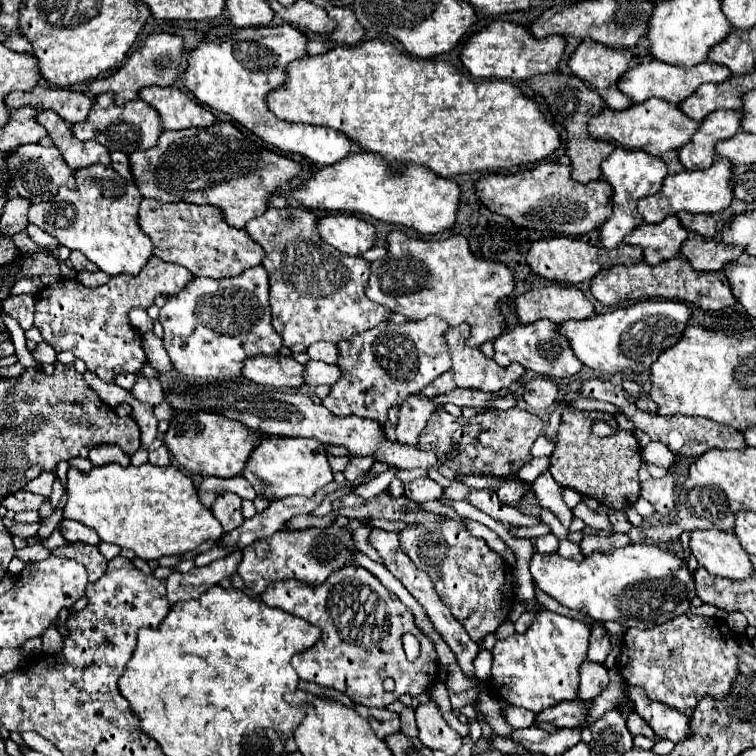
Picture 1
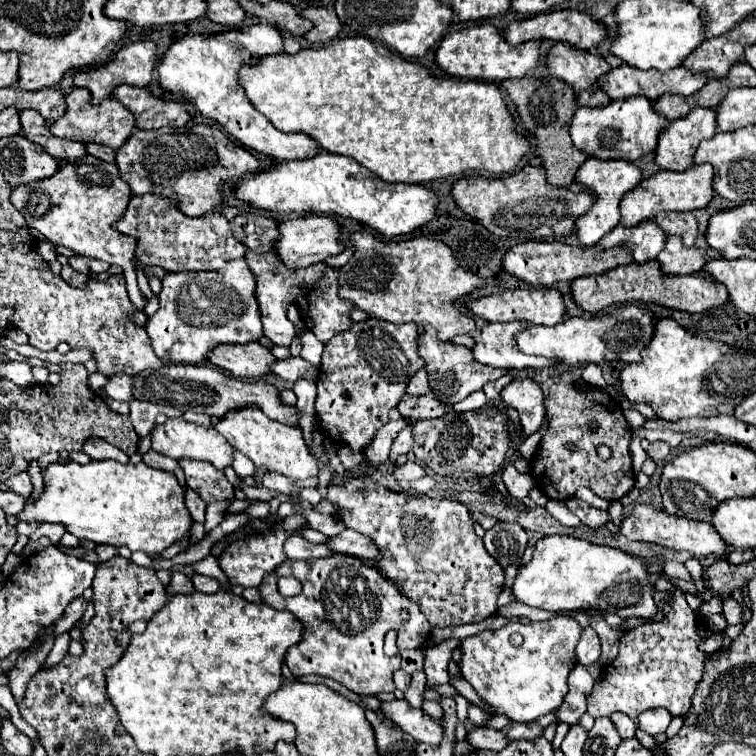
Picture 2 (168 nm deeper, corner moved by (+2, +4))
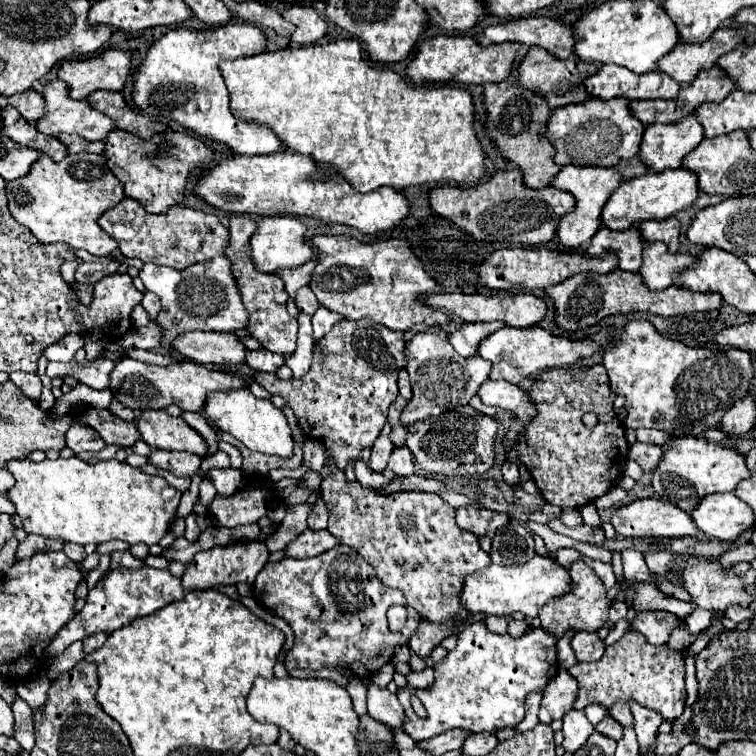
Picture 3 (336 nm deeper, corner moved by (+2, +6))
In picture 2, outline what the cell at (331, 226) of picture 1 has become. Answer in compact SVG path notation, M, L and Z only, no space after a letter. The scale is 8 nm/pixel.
M300 216L292 220L280 222L280 236L276 242L280 258L286 262L288 268L310 266L316 262L326 260L328 256L338 256L346 244L340 240L340 224L332 216Z

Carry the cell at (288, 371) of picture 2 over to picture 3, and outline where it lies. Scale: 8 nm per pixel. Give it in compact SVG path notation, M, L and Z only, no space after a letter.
M260 348L260 350L248 350L244 362L246 362L250 368L260 370L260 372L276 372L276 370L284 364L284 356Z

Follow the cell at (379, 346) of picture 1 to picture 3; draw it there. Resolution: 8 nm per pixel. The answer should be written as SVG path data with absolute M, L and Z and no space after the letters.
M340 320L332 326L332 330L314 342L312 348L312 364L310 370L302 378L280 380L274 372L254 372L254 380L264 386L270 394L278 394L292 408L304 436L324 442L332 462L346 470L346 466L360 456L362 448L372 448L372 440L378 438L380 430L386 424L388 406L398 396L398 372L404 368L404 338L400 332L384 328L380 324L372 324L370 320L358 320L352 324L350 320Z

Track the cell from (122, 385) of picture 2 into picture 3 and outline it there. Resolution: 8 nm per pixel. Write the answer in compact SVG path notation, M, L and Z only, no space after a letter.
M98 358L98 360L70 360L70 362L50 362L46 368L46 376L48 378L66 378L72 376L78 382L96 388L96 390L104 390L108 388L108 376L114 368L114 362L108 358Z

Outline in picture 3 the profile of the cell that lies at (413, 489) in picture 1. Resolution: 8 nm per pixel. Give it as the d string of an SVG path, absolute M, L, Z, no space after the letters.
M402 446L402 448L394 448L392 450L392 456L390 456L390 462L388 462L388 468L392 472L396 472L398 476L412 476L414 474L414 460L412 460L412 452Z

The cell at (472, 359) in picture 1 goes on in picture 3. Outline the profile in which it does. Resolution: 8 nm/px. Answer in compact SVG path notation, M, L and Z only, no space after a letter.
M434 332L416 334L414 340L406 344L404 354L406 354L406 372L412 384L412 398L408 400L408 406L400 416L402 424L406 426L418 420L426 420L428 416L440 416L442 412L446 412L448 408L456 408L458 404L468 404L490 372L488 360L480 356L472 358L456 356L448 340Z

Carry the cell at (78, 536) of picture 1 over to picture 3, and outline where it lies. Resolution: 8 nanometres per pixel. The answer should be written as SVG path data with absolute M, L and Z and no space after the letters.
M26 536L16 550L16 560L24 560L34 556L34 552L44 552L44 550L62 550L64 542L62 540L44 540L42 536Z

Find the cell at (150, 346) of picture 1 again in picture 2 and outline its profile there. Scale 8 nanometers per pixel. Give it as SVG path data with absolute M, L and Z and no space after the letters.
M86 156L74 162L62 160L60 174L36 182L36 186L18 186L12 192L12 204L24 214L26 224L42 232L52 244L66 246L80 256L104 260L109 265L120 266L124 271L126 288L137 311L144 311L146 299L142 295L134 270L136 240L114 230L114 224L124 216L132 190L120 178L116 164L100 162L94 156Z

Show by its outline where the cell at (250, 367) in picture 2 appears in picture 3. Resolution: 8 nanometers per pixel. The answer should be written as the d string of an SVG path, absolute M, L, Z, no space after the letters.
M200 330L178 334L172 342L172 348L196 364L214 364L214 366L242 364L246 352L236 334L200 332Z

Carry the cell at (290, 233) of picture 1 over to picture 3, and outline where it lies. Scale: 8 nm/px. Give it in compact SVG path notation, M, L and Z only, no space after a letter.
M236 214L230 216L230 244L224 250L226 258L232 262L232 274L234 274L238 292L242 296L242 304L250 314L246 330L252 338L256 338L262 344L262 348L276 352L276 354L292 354L296 350L298 322L286 310L288 294L284 290L284 282L274 274L254 272L254 268L252 268L252 258L250 258L250 252L248 252L248 240L250 240L254 228L256 228L256 224L250 216L236 216Z

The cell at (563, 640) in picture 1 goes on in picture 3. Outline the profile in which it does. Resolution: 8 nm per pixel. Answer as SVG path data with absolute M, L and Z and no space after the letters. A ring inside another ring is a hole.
M470 624L468 628L464 628L464 632L460 632L458 636L458 644L452 652L448 652L440 662L434 662L434 684L428 688L398 688L396 696L400 700L400 704L404 706L404 726L402 730L412 736L414 740L428 740L432 736L444 734L452 728L460 728L466 730L470 734L480 734L480 732L490 732L496 734L502 728L514 728L522 722L524 718L524 698L526 694L530 694L536 688L544 688L554 672L556 672L556 638L550 636L548 632L544 632L542 628L530 628L526 632L526 636L514 640L510 634L494 634L488 632L484 624ZM416 694L420 698L420 702L424 704L428 718L422 720L414 714L412 706L410 706L410 696Z

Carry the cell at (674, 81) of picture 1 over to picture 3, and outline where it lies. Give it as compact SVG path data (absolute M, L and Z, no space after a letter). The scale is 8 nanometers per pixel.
M602 64L594 76L588 76L584 80L584 86L590 96L602 100L618 96L628 100L672 98L680 90L680 86L660 70L652 70L638 76L616 64Z

